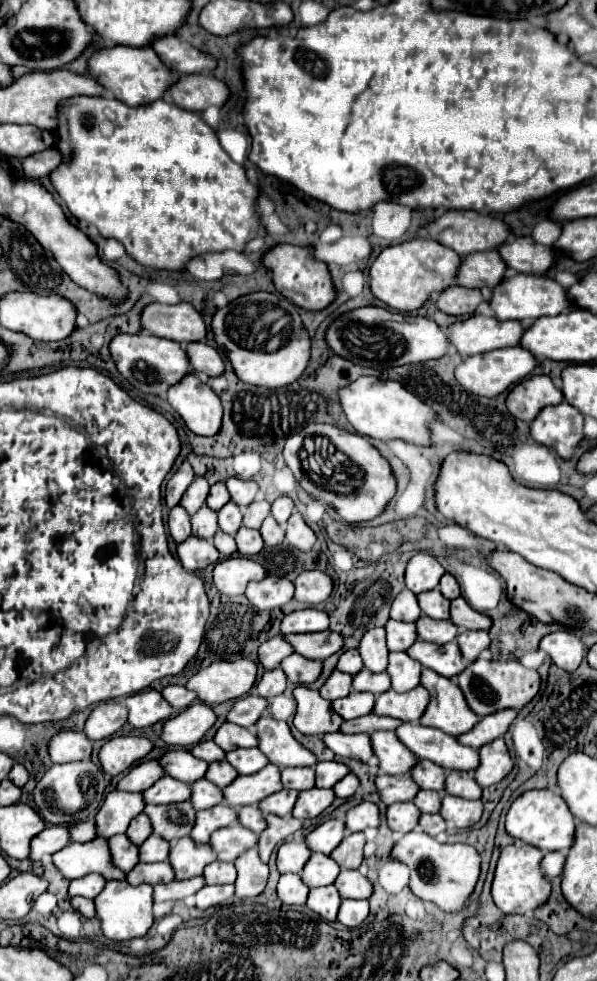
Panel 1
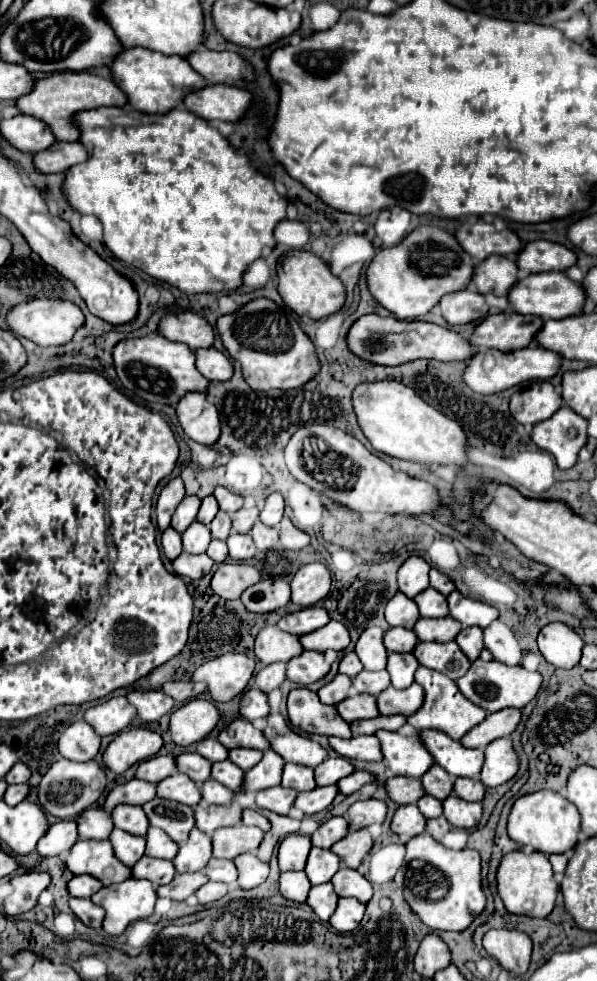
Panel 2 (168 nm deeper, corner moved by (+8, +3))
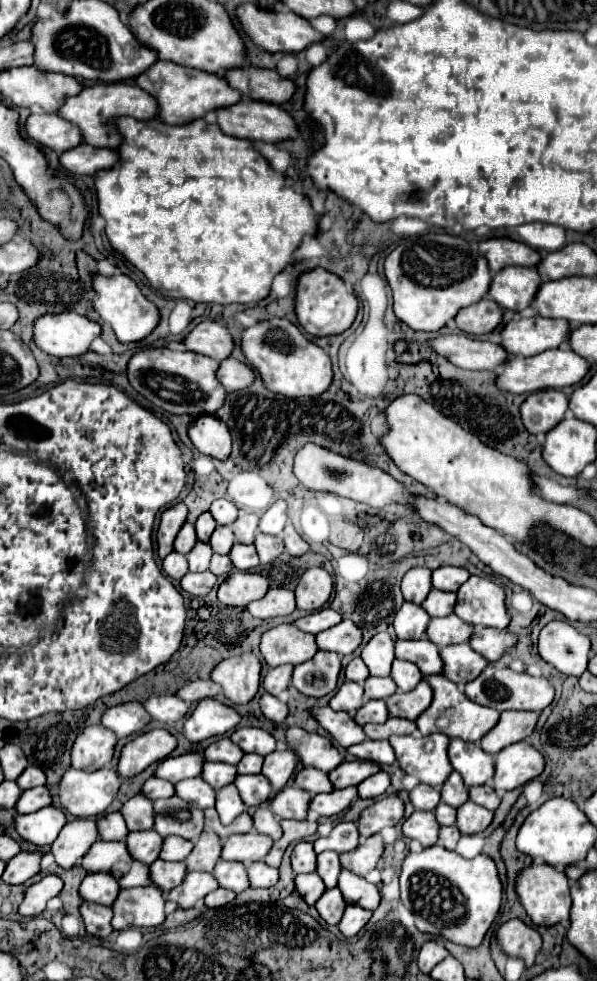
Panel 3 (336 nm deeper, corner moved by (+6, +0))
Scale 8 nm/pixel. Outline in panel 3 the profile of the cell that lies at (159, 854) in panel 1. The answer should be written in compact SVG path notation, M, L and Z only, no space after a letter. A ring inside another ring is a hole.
M167 835L163 839L163 845L161 845L161 851L159 851L159 857L163 861L183 861L193 849L193 843L191 841L185 841L177 835Z

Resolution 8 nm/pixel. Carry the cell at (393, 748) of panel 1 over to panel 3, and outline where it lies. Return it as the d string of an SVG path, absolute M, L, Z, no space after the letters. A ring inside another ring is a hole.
M433 733L427 737L389 737L399 767L415 775L421 783L439 787L453 771L447 759L447 735Z

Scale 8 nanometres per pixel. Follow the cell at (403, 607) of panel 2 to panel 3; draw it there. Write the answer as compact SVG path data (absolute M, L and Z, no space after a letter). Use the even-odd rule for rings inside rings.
M405 601L395 615L393 627L399 639L423 639L429 619L431 617L423 611L423 607Z

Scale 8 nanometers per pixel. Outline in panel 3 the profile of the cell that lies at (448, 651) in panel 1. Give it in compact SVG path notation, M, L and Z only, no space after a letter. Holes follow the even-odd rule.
M467 643L461 645L447 645L441 651L441 661L443 661L443 677L451 679L459 687L465 683L473 681L487 665L487 661L477 655L473 649L467 647Z

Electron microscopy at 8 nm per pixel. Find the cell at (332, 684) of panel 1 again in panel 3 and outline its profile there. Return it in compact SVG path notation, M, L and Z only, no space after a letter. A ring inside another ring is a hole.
M345 681L341 689L329 701L329 707L335 711L357 711L363 705L363 687L353 681Z

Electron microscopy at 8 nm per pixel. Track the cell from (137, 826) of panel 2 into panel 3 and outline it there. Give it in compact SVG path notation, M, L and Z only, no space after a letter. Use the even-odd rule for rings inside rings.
M143 795L131 797L121 807L121 815L125 817L129 831L145 831L153 827L153 803Z

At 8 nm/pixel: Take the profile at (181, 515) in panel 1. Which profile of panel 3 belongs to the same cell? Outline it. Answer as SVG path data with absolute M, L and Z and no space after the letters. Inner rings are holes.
M171 551L165 559L163 559L163 571L173 577L173 579L181 579L181 575L185 575L187 571L187 559L183 553L177 553L177 551Z

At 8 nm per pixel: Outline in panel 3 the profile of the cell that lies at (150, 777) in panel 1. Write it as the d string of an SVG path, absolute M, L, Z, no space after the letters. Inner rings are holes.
M199 753L167 757L167 759L159 761L155 777L171 781L171 783L177 783L177 781L187 779L187 777L199 777L203 761L205 761L205 757Z

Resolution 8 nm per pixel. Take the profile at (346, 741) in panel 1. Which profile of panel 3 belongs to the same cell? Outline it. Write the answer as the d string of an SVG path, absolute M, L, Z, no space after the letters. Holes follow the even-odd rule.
M365 739L365 743L351 745L347 749L347 753L351 753L357 759L367 759L367 761L373 761L373 763L379 763L379 765L391 765L395 761L395 753L393 753L393 749L387 741Z

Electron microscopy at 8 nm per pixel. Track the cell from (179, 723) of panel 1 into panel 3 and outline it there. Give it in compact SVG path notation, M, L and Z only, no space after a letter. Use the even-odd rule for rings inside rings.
M203 699L197 703L195 711L187 717L183 725L183 735L191 743L205 741L213 735L223 735L235 729L239 723L239 713L215 699Z

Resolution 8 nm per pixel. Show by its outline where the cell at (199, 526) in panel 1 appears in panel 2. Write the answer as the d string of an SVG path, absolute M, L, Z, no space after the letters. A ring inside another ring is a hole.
M193 522L181 536L183 536L183 550L187 554L203 554L211 542L211 532L201 522Z

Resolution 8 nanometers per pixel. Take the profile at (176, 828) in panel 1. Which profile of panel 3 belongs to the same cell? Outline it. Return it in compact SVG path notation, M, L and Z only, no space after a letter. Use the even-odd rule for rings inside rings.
M175 795L169 799L159 799L153 803L155 811L155 831L165 835L179 835L187 841L197 841L199 833L203 831L203 811L189 807L183 799Z

